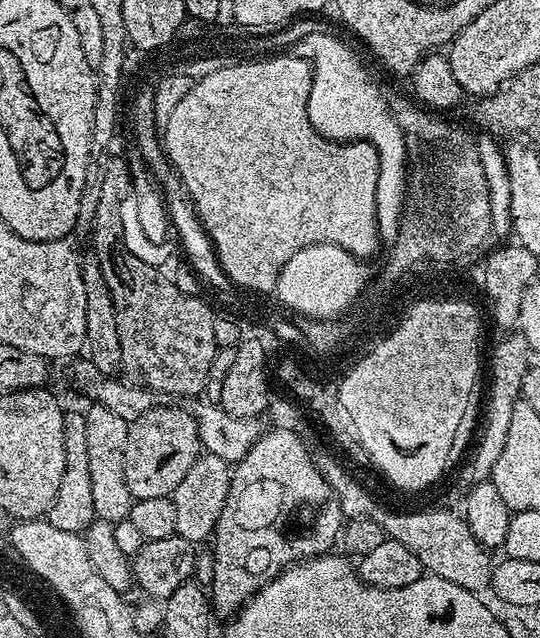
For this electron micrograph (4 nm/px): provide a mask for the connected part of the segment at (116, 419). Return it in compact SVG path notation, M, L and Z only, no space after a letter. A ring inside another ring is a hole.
M94 402L93 408L85 411L87 421L87 454L91 468L91 501L95 505L95 516L108 523L118 523L129 518L133 504L131 489L127 489L125 472L125 450L130 422L107 409L104 404Z

